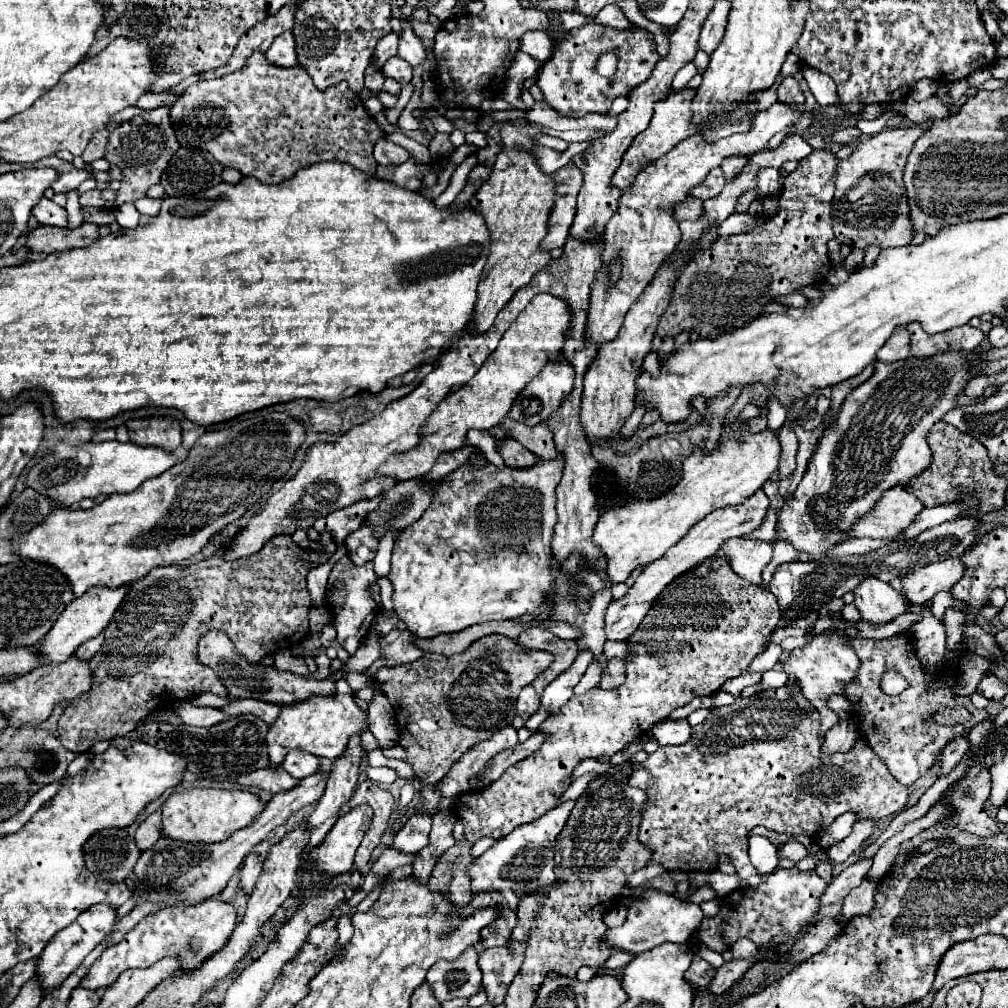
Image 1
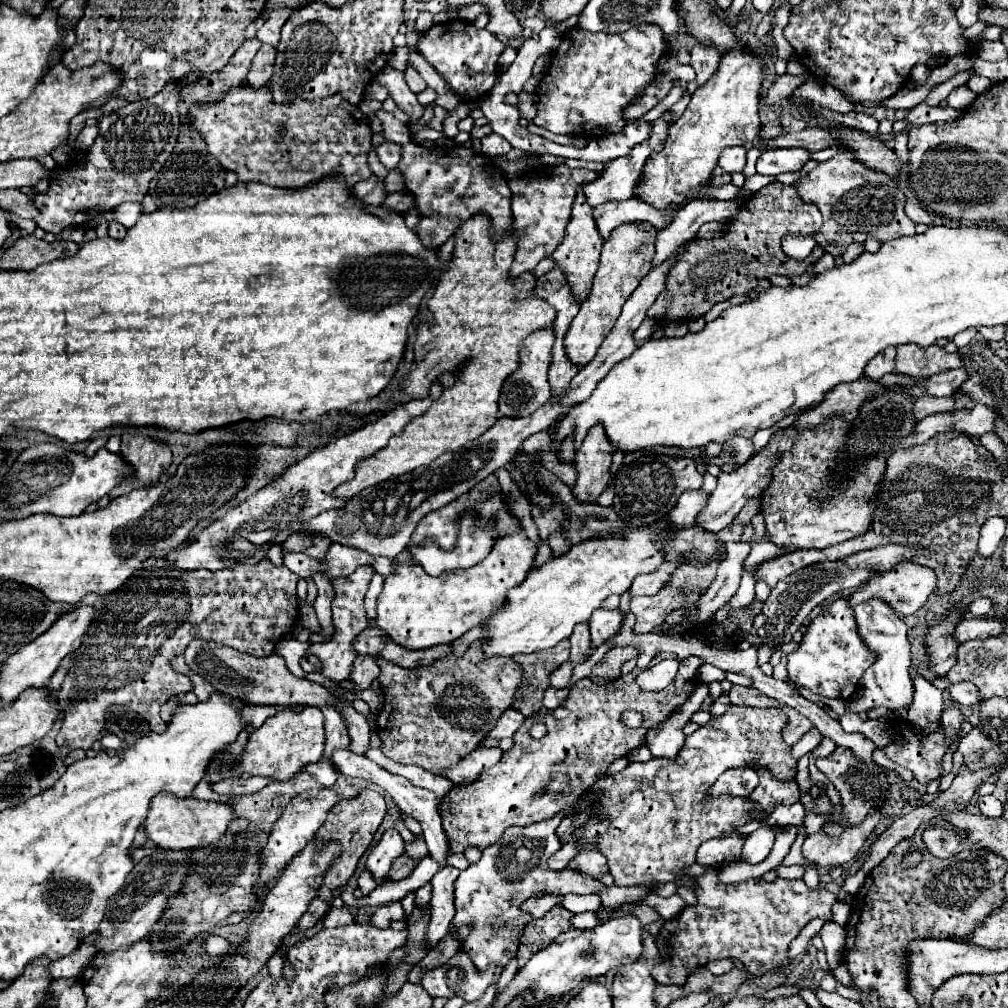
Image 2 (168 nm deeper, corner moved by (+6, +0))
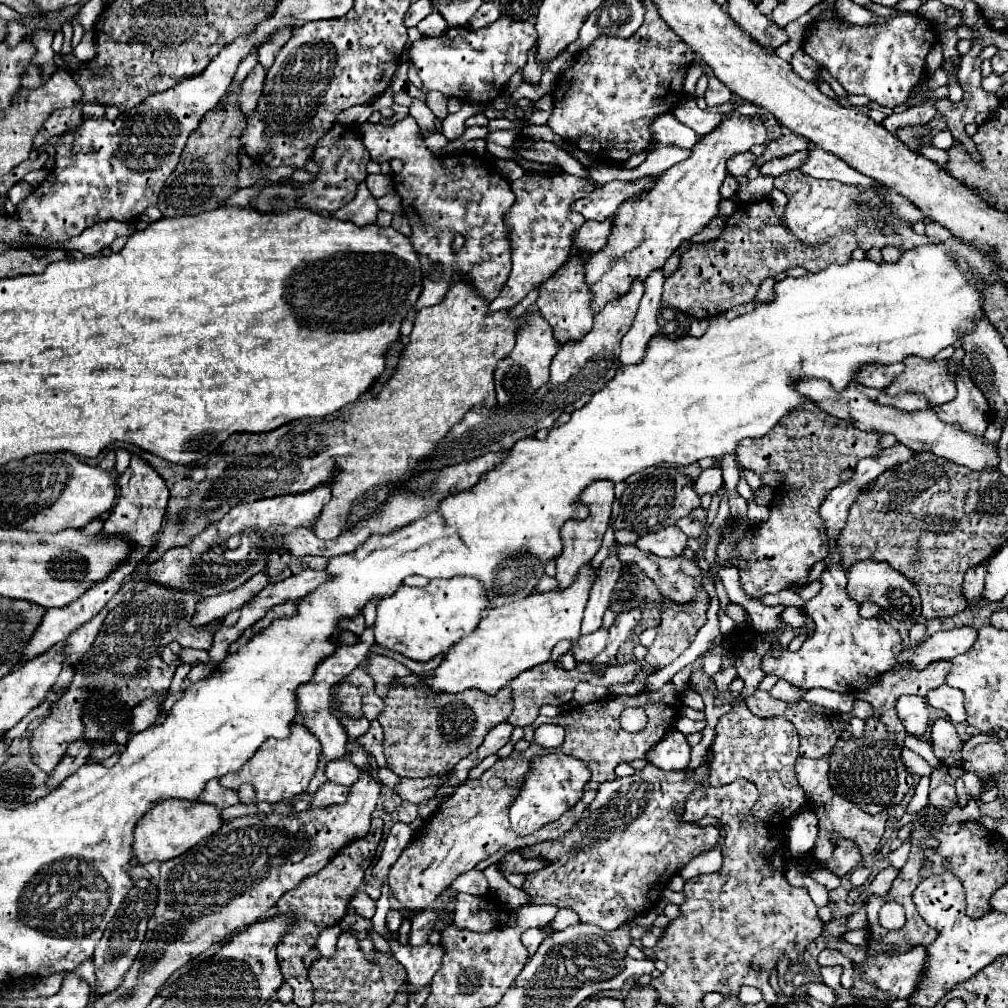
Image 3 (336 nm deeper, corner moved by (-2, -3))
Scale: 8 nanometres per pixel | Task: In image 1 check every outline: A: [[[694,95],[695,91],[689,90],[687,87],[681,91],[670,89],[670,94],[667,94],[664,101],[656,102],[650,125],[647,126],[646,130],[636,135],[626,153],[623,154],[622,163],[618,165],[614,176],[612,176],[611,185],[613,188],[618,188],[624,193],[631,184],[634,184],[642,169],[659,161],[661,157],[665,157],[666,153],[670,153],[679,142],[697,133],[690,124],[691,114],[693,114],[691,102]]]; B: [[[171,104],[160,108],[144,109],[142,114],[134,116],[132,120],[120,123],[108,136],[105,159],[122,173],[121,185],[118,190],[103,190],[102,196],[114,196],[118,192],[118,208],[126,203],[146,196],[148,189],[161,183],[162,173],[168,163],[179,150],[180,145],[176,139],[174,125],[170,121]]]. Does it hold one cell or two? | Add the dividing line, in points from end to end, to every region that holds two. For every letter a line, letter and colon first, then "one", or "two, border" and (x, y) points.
A: one
B: one

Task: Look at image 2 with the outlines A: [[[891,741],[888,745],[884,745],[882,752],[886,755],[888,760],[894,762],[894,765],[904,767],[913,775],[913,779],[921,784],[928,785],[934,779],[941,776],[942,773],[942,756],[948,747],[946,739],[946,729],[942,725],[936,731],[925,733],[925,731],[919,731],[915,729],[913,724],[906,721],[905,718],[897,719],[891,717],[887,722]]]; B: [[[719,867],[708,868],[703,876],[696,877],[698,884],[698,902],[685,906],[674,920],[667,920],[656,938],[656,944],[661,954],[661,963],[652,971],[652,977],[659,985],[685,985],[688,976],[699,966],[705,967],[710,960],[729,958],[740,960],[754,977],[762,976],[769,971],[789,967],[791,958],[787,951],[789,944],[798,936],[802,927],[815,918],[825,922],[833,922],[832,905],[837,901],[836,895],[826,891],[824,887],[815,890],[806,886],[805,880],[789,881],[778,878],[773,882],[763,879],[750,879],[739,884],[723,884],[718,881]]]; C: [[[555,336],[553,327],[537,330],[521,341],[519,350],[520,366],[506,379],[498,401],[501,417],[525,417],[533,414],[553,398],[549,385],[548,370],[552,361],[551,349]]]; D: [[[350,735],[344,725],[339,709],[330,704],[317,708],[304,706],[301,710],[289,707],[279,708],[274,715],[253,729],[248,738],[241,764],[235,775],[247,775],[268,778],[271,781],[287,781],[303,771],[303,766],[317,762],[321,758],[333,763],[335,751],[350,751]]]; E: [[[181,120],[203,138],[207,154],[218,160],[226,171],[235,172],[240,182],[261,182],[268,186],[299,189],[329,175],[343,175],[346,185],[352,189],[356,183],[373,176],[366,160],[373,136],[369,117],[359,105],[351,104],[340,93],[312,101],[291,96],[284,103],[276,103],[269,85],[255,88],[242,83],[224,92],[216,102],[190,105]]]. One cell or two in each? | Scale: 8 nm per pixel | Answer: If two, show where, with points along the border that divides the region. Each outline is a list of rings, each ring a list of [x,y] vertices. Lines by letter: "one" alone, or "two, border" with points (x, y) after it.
A: one
B: one
C: one
D: two, border (320, 708), (324, 719), (323, 757)
E: one

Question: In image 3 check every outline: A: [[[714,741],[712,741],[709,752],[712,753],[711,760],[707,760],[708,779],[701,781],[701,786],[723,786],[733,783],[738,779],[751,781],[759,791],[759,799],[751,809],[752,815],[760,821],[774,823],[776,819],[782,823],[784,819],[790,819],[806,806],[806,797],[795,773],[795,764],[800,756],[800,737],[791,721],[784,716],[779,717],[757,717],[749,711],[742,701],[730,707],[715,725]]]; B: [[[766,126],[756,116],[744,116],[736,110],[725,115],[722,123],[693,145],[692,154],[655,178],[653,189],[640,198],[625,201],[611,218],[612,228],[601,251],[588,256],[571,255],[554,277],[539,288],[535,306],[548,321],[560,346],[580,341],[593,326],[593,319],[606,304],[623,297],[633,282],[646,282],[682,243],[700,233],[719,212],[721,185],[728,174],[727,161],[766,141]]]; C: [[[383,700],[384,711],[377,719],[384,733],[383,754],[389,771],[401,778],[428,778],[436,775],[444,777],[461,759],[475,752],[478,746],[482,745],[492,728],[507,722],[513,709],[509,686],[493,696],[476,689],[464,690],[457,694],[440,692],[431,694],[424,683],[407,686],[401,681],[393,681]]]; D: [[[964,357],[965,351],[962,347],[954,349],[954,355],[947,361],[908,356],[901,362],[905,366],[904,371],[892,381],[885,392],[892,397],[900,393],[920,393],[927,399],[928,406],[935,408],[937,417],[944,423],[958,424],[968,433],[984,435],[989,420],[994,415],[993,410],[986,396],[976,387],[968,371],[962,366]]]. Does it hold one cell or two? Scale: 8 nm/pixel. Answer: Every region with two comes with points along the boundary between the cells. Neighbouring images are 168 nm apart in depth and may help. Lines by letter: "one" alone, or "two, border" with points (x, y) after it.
A: one
B: two, border (587, 256), (584, 260), (583, 279), (591, 295), (590, 310), (594, 316)
C: one
D: two, border (947, 361), (948, 371), (954, 377), (952, 380), (956, 392), (951, 400), (934, 407)

